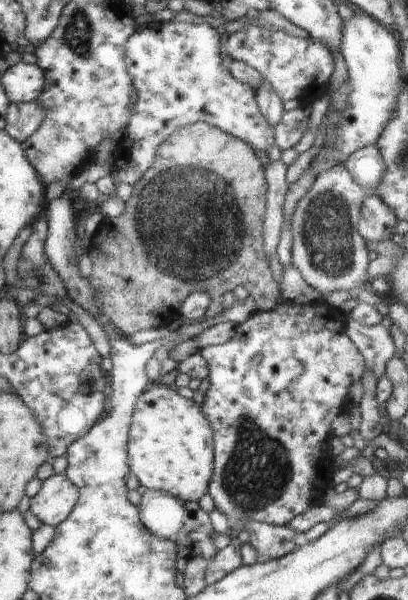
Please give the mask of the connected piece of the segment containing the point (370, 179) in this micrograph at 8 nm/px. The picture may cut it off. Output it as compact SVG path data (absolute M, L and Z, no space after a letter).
M374 145L360 147L352 155L348 155L342 164L350 171L352 179L369 192L372 192L376 185L380 185L386 173L382 156Z

